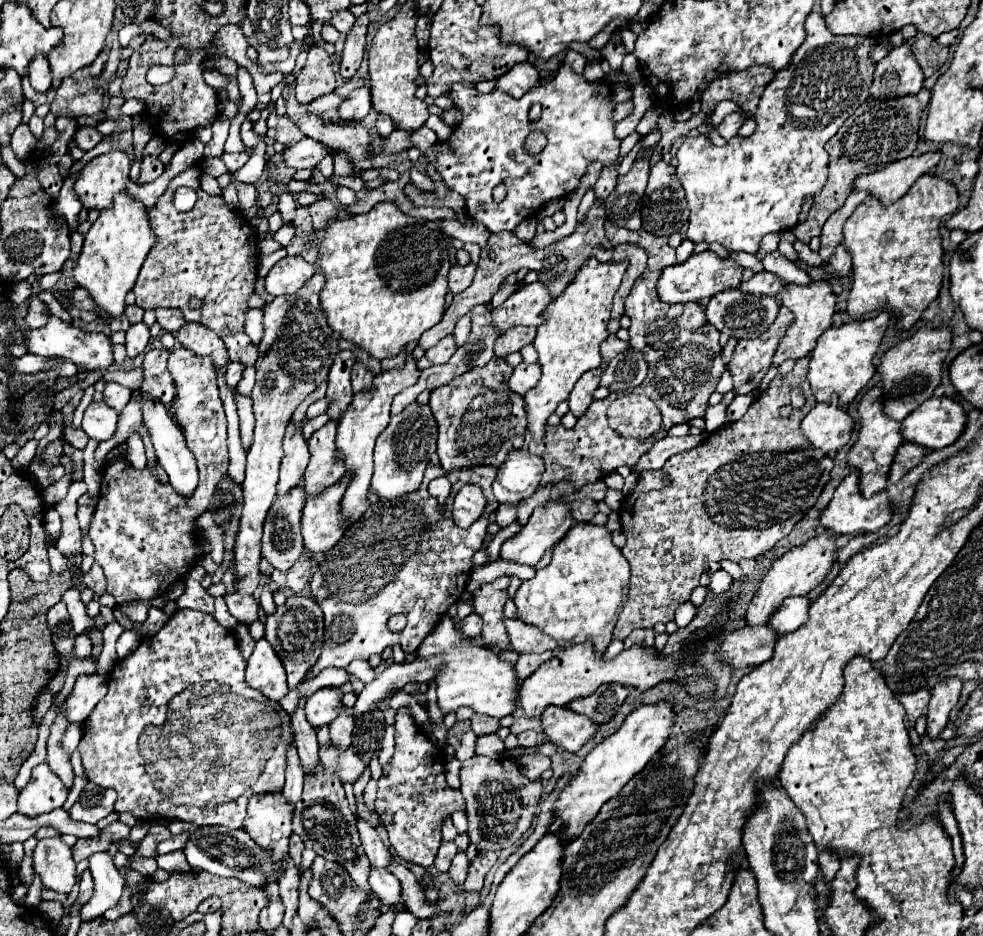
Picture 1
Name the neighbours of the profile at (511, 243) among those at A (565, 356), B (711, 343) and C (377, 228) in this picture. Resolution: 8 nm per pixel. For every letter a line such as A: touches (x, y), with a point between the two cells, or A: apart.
A: touches (577, 273)
B: touches (607, 236)
C: touches (432, 325)

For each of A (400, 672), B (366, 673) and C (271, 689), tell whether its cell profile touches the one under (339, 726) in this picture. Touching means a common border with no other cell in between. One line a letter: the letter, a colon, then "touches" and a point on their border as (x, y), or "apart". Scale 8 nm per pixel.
A: touches (352, 714)
B: apart
C: apart

